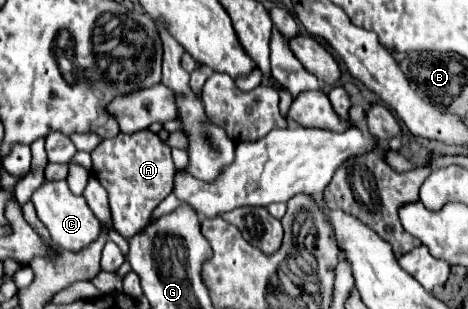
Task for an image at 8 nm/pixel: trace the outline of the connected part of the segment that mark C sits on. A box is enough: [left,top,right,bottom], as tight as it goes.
[32,180,102,252]

